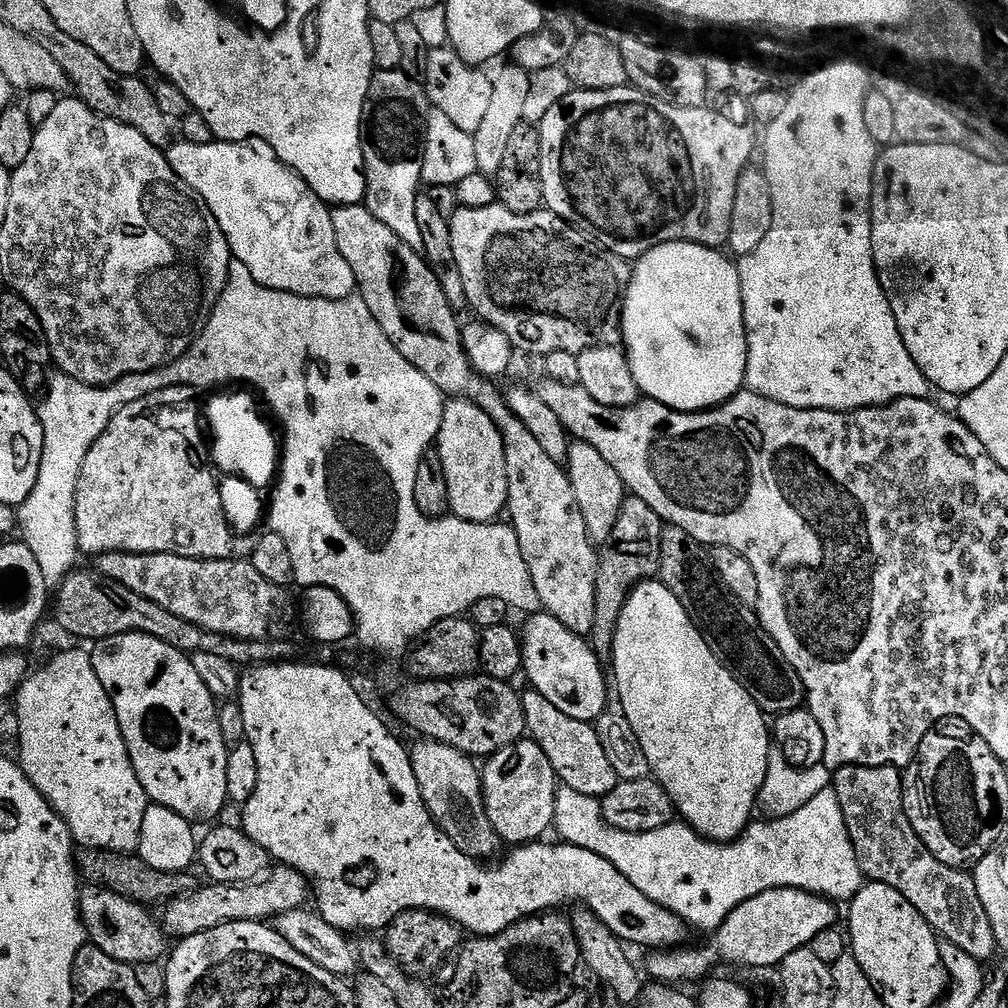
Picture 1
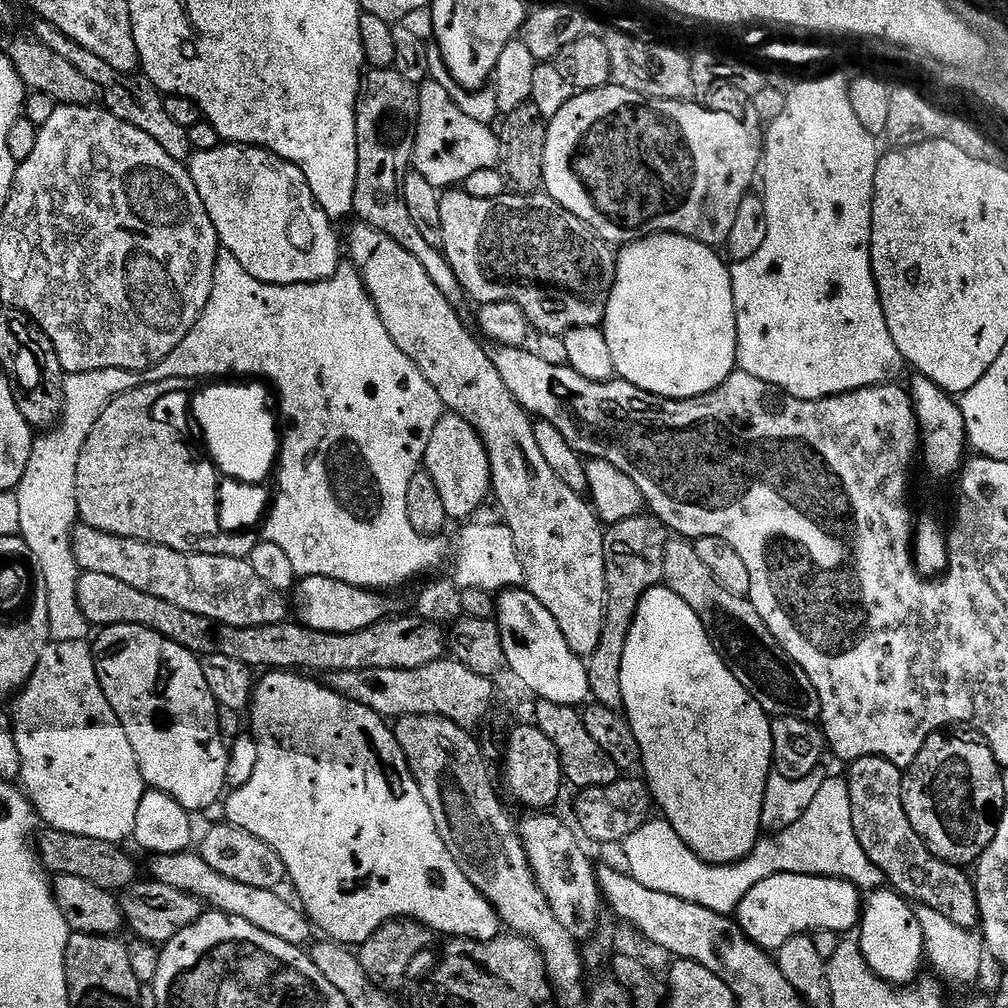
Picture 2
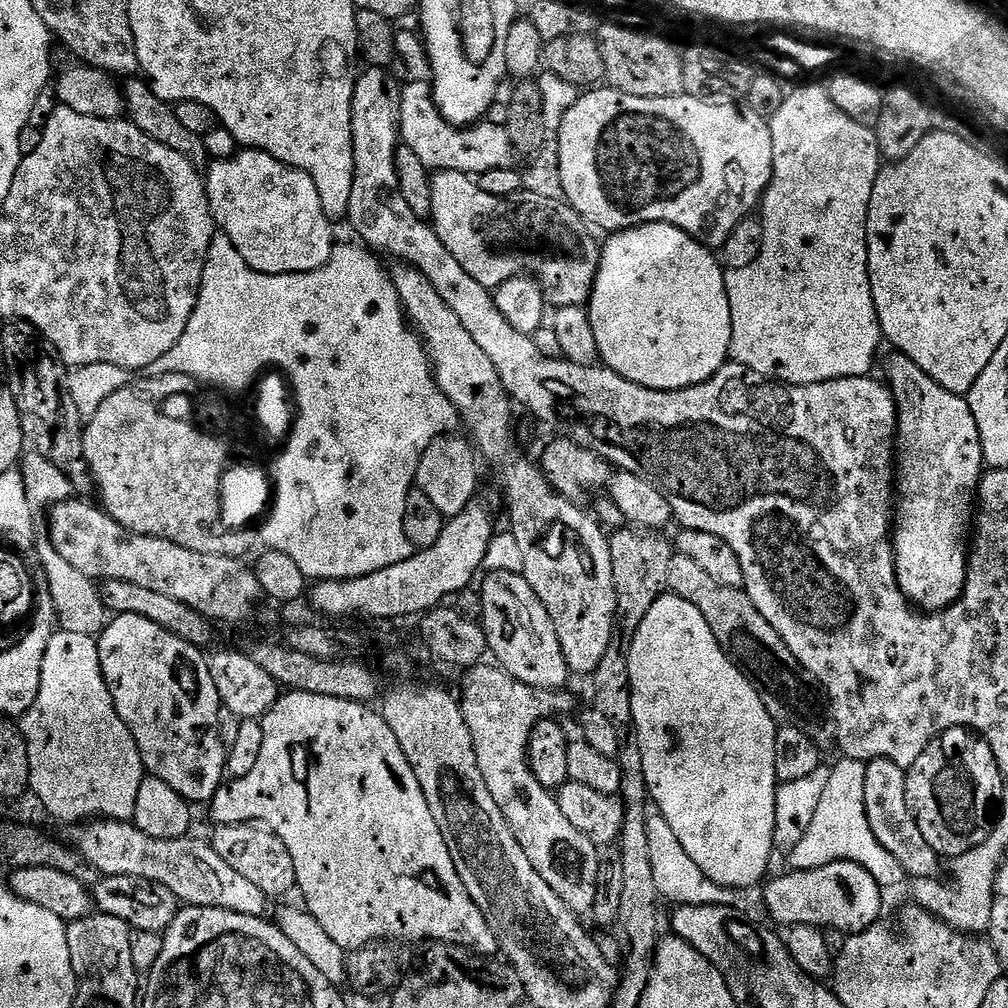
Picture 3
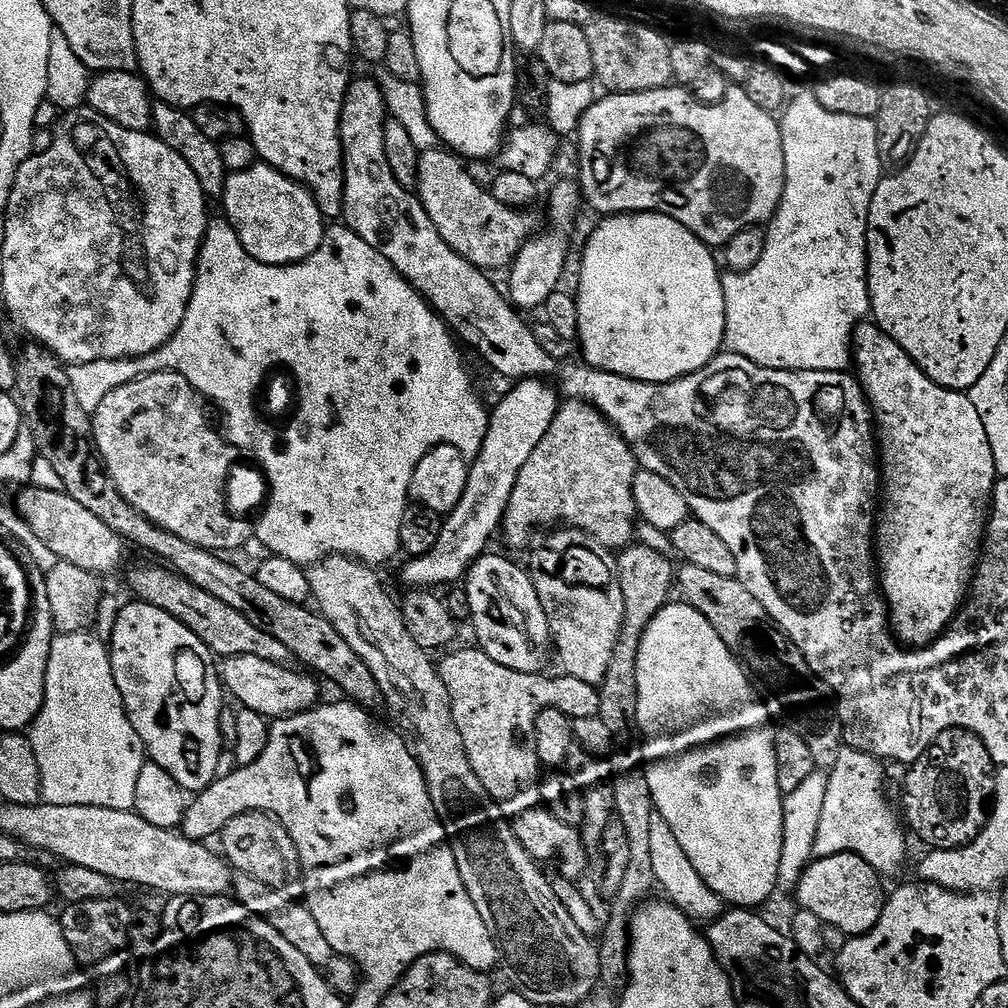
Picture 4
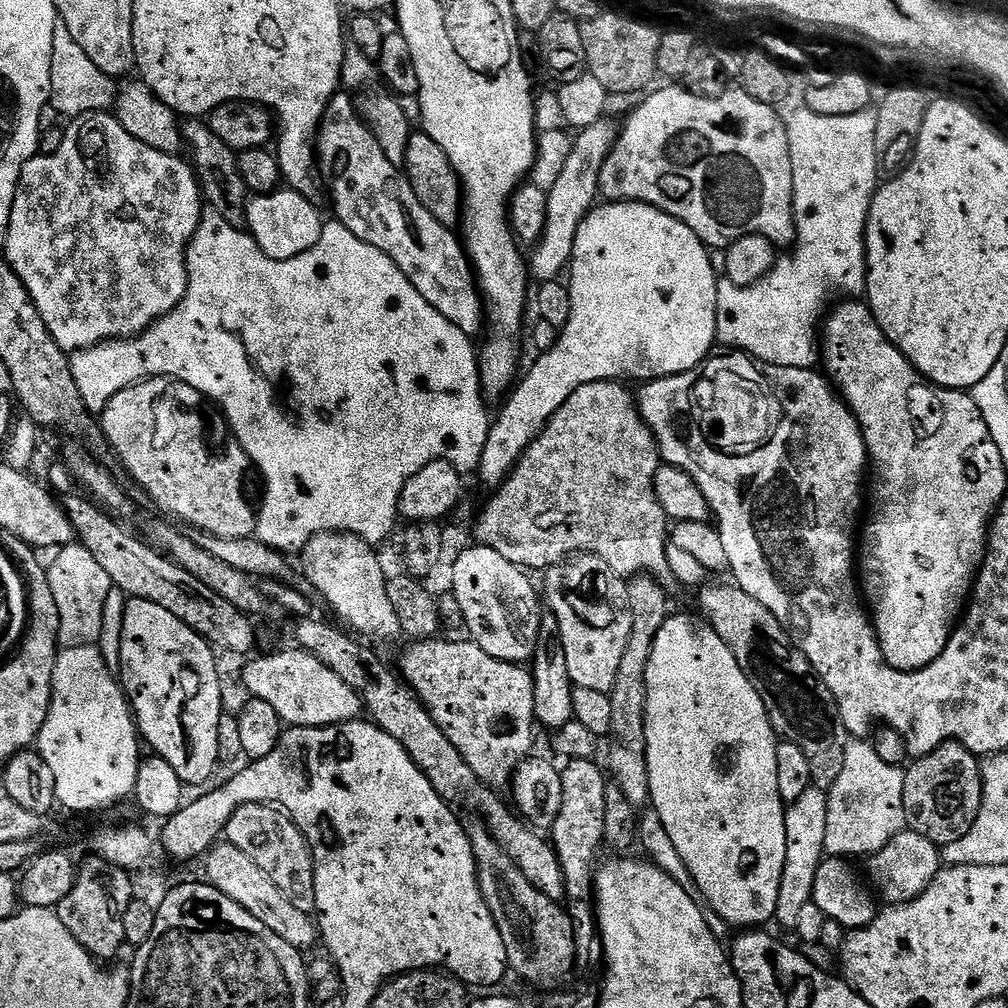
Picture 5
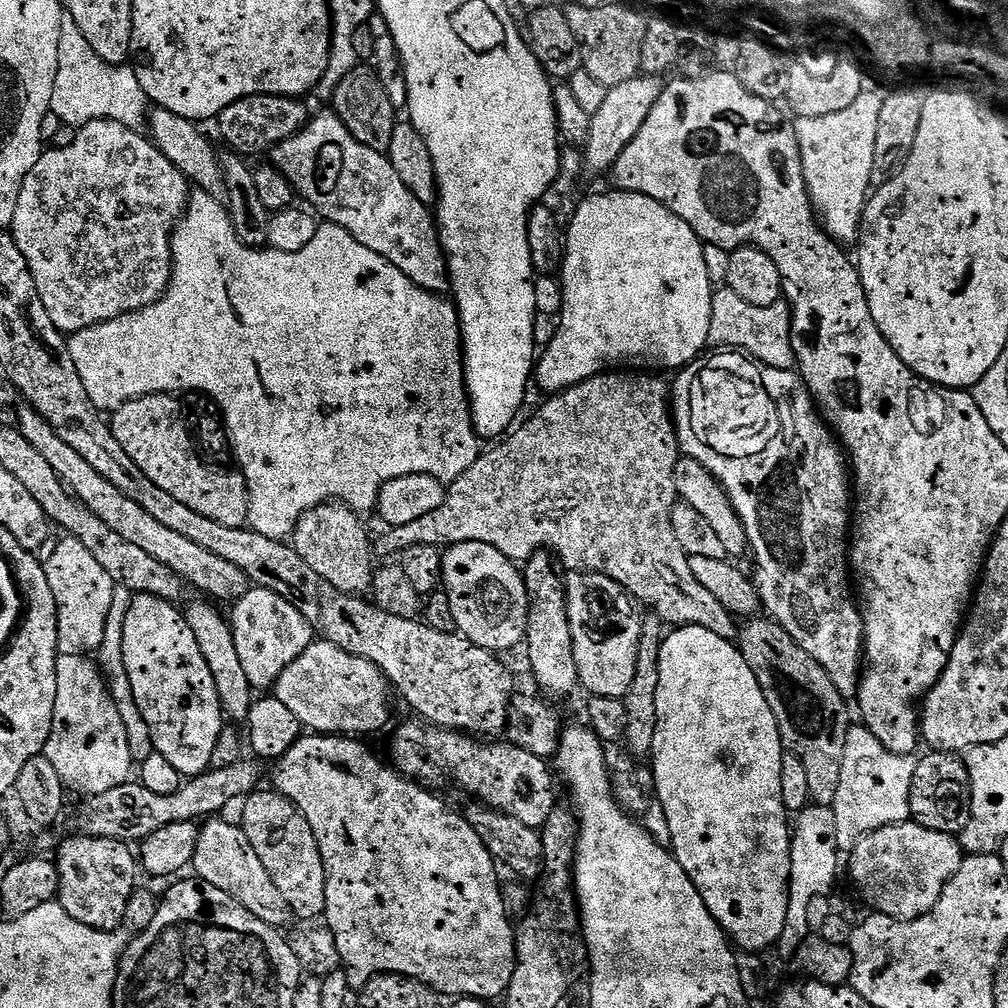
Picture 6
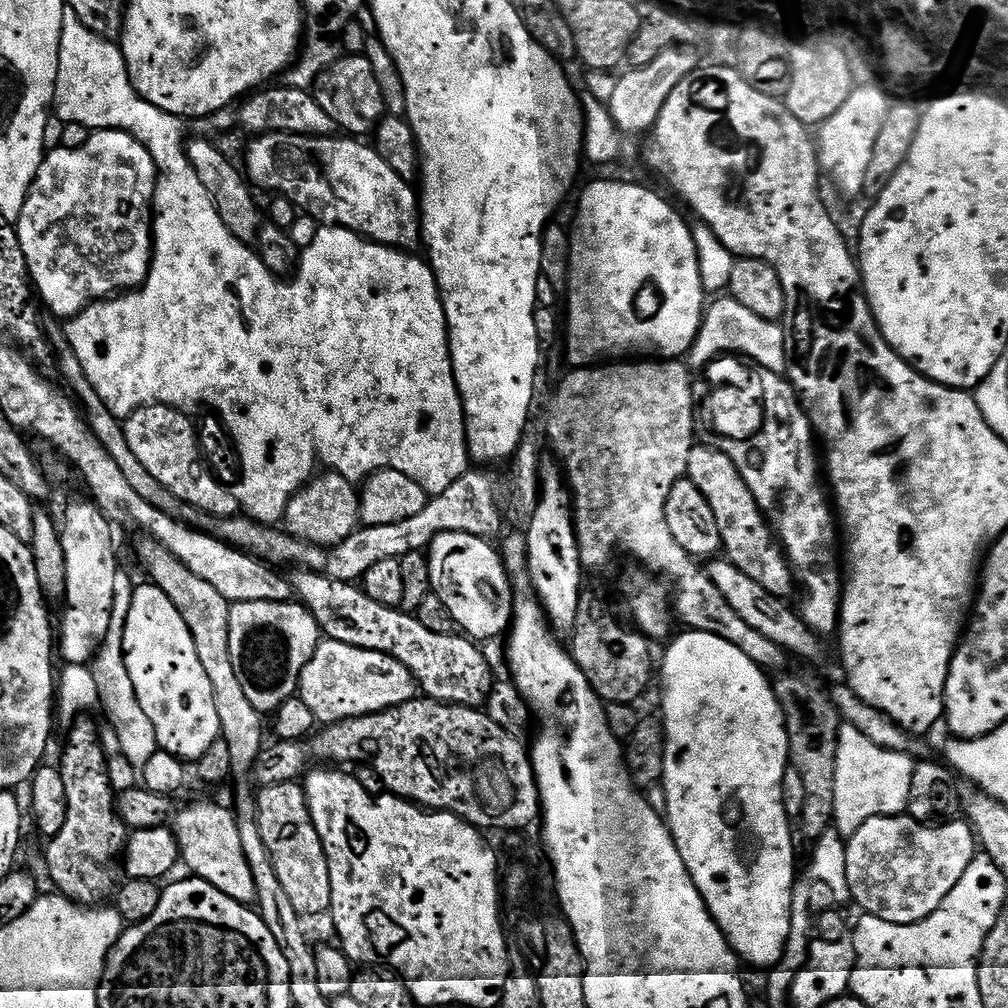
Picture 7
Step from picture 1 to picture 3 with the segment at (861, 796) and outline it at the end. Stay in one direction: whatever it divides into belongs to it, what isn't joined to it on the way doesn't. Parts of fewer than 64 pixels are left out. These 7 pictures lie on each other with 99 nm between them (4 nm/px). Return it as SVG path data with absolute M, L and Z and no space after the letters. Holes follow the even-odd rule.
M869 760L866 764L866 818L870 822L870 830L874 838L902 866L909 877L930 879L937 875L941 857L937 856L930 842L922 838L922 830L918 830L918 822L914 822L914 814L906 798L906 772L889 760Z

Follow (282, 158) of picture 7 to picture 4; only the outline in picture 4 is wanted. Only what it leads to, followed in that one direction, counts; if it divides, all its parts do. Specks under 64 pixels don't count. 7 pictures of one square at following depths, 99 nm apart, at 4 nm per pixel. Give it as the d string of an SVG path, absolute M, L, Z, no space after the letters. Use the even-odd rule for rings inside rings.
M353 79L344 99L340 119L340 145L344 148L343 223L362 242L374 246L402 274L461 341L465 340L494 371L508 382L548 378L557 361L542 352L530 324L510 303L507 295L487 280L481 269L466 262L434 230L434 222L417 197L403 188L386 162L384 122L386 109L380 86L373 79Z

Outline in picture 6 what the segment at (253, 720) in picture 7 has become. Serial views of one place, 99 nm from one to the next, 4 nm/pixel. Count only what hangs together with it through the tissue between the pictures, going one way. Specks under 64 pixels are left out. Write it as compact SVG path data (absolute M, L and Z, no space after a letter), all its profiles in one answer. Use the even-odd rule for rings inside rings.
M196 598L189 608L183 609L184 618L190 630L194 630L194 638L198 642L198 650L202 650L202 658L206 658L206 666L210 674L214 674L214 686L218 690L221 709L229 721L247 721L250 706L254 699L254 689L242 670L242 662L238 662L238 646L234 646L232 625L219 612L215 603L204 598ZM208 603L208 604L207 604ZM216 607L216 608L215 608ZM240 720L240 721L236 721Z

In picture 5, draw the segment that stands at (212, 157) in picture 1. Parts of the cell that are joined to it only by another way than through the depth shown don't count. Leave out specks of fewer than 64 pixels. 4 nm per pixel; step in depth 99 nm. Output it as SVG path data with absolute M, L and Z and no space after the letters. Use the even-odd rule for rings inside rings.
M277 190L256 194L246 205L246 228L256 244L275 260L289 260L314 246L322 234L325 221L320 220L321 209L302 194L291 190Z

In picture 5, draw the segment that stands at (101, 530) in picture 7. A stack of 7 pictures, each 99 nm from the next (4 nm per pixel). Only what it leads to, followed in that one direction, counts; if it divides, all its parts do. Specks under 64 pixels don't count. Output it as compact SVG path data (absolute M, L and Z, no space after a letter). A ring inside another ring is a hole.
M79 543L65 545L55 556L57 557L52 564L49 563L46 571L59 614L57 643L63 648L97 645L101 638L106 598L113 591L112 579L94 561L94 556Z

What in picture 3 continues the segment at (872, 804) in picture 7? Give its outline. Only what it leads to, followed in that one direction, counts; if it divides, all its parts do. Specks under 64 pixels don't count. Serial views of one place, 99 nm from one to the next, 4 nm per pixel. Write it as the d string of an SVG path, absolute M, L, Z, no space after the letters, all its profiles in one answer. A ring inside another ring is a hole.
M840 758L836 765L831 765L830 779L818 801L818 814L814 814L814 822L806 826L806 834L802 834L800 841L787 853L786 860L798 871L814 870L828 863L849 860L868 870L884 890L896 888L906 880L898 858L881 846L870 830L870 822L866 818L865 761Z

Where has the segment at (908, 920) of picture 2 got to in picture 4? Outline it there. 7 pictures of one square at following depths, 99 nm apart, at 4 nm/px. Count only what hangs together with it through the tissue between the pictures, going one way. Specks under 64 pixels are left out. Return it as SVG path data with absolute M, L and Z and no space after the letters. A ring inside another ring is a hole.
M830 855L819 857L808 865L794 896L803 911L817 915L824 924L837 926L851 938L864 936L880 921L886 903L882 883L880 874L858 855Z

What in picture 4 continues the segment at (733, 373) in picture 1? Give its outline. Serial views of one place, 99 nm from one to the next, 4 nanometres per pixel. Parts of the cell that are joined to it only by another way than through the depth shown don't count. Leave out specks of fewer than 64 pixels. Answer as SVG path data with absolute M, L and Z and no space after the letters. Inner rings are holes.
M626 212L623 216L610 216L599 221L601 224L592 232L588 245L584 248L584 257L580 260L580 289L575 289L574 295L578 306L578 345L584 351L583 363L587 367L601 372L618 374L631 380L641 380L651 384L665 384L683 376L694 374L708 365L715 356L720 355L725 347L724 331L726 330L726 302L722 290L721 269L714 257L713 249L702 243L697 236L682 222L674 222L661 212Z

